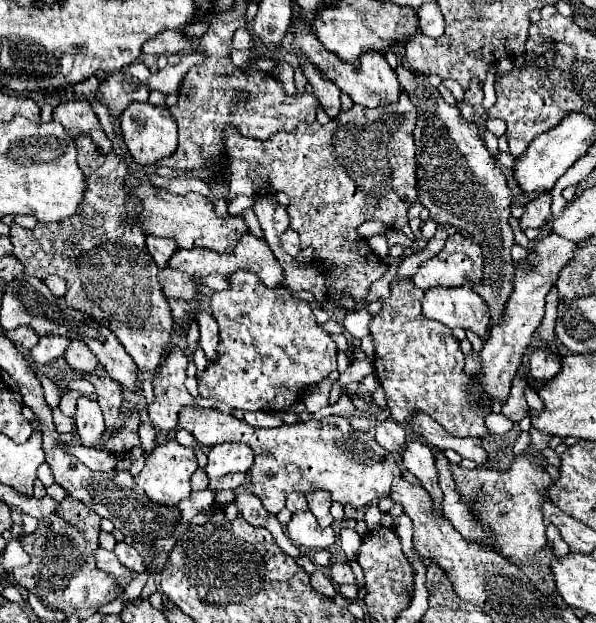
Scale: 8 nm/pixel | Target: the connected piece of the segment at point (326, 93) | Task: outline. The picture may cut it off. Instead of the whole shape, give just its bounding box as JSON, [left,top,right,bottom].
[303,61,341,117]

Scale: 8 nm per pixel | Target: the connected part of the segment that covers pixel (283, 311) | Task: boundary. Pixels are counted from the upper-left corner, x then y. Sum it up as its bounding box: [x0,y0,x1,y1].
[199,271,337,411]

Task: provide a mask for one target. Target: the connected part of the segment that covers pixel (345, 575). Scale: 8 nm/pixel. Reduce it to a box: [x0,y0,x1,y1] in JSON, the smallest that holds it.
[329,561,357,584]

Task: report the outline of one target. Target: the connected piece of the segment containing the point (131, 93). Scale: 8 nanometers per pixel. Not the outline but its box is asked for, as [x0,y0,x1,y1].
[97,71,149,117]

